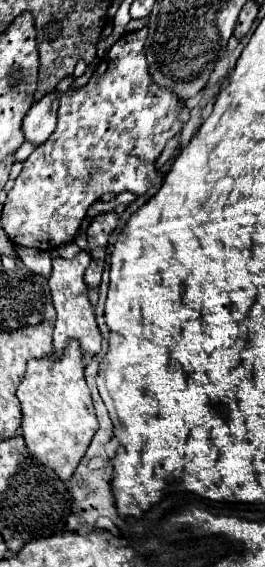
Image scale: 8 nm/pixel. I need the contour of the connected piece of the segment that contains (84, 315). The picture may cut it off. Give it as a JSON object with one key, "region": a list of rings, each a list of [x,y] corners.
{"region":[[[80,250],[72,260],[66,258],[54,258],[52,260],[52,276],[50,276],[50,290],[52,290],[52,300],[54,308],[58,312],[56,328],[54,328],[54,356],[62,356],[62,350],[70,338],[80,340],[82,352],[88,356],[94,356],[100,352],[102,344],[102,334],[96,324],[96,314],[94,306],[88,300],[88,286],[84,284],[84,272],[90,264],[90,254],[86,250]]]}

